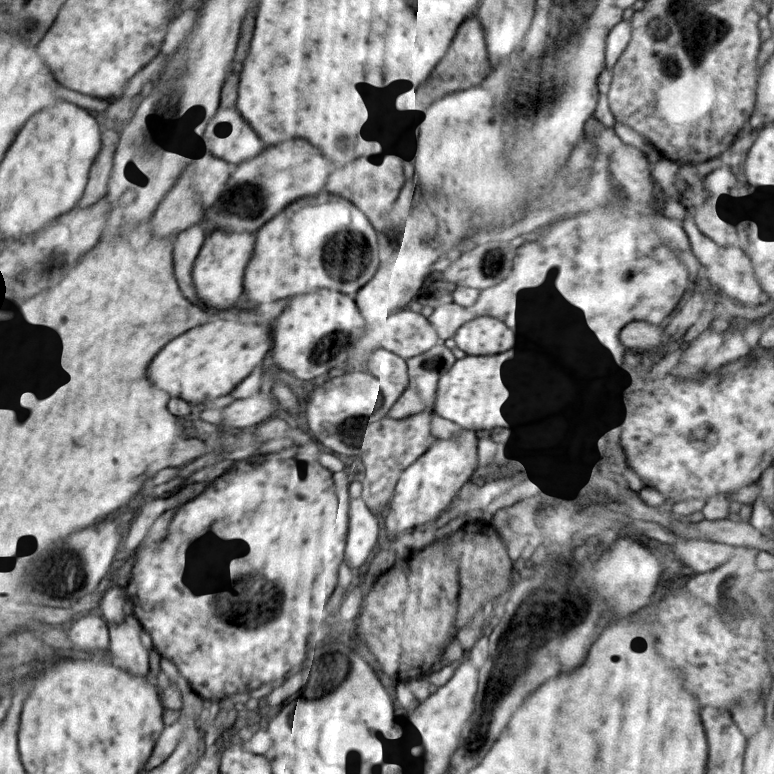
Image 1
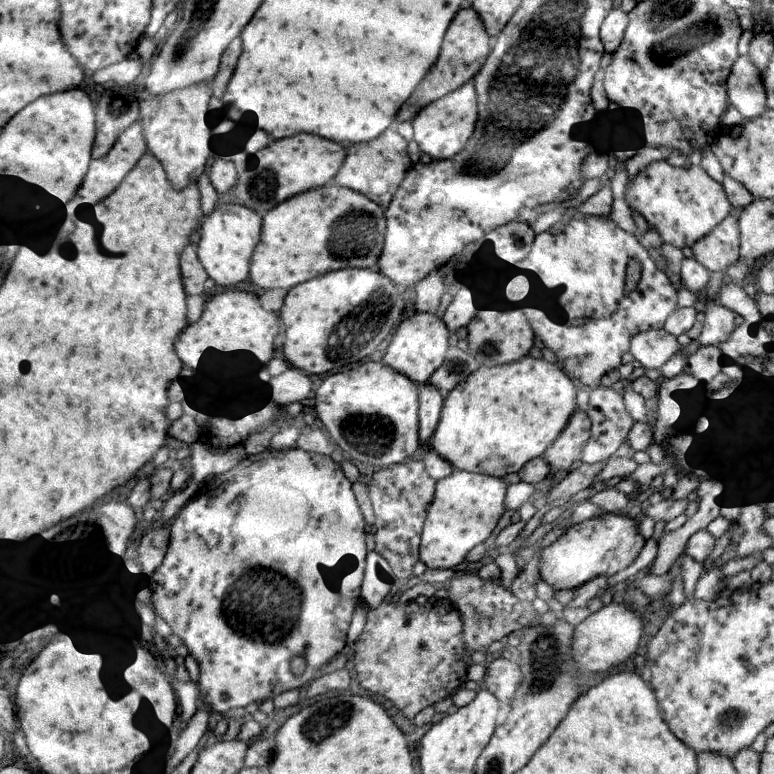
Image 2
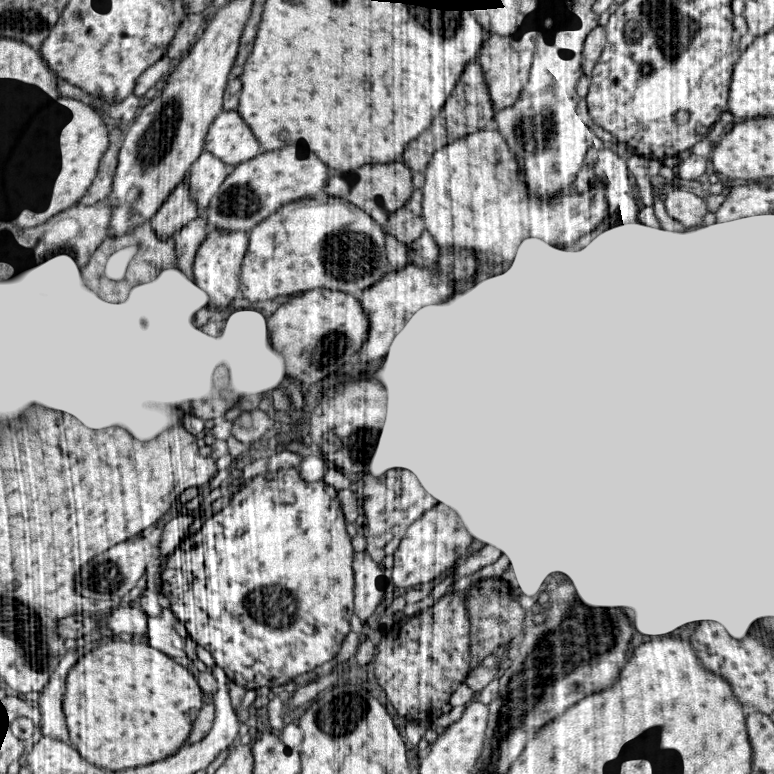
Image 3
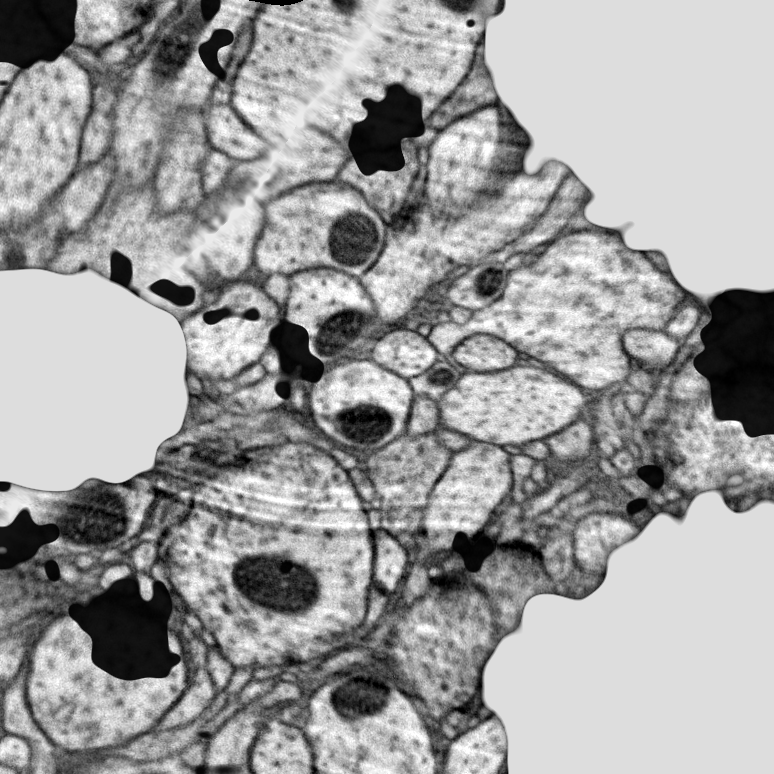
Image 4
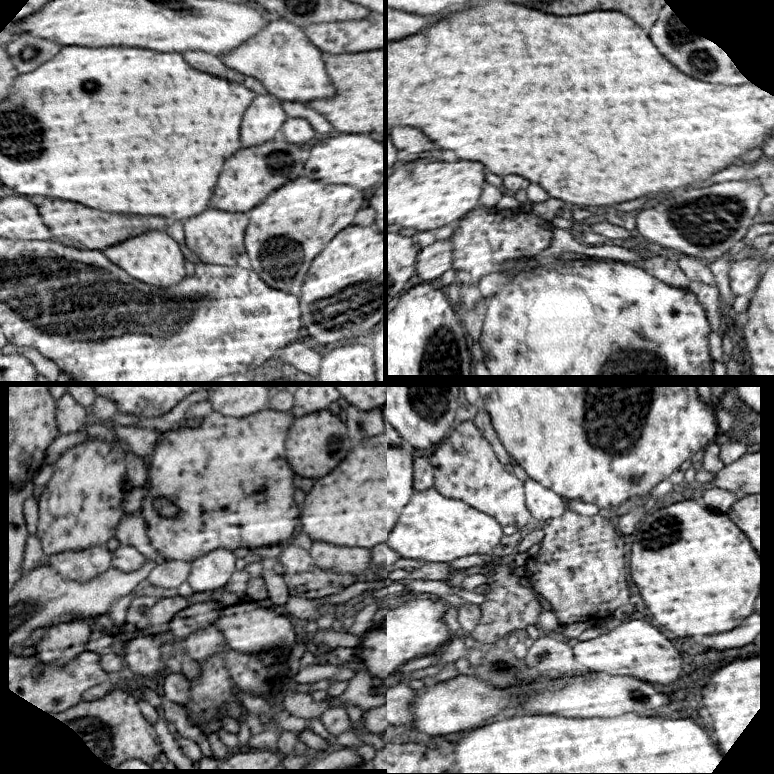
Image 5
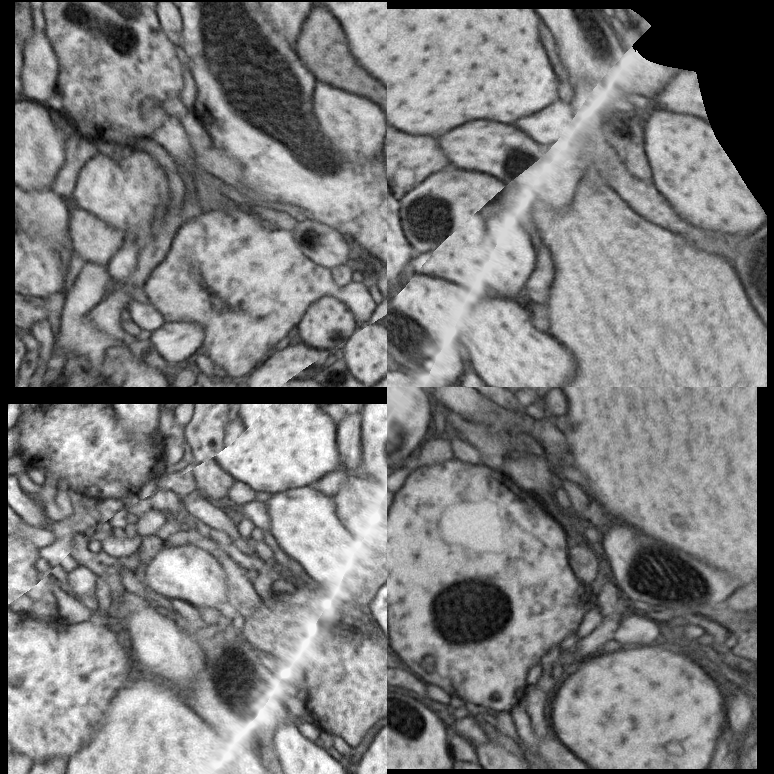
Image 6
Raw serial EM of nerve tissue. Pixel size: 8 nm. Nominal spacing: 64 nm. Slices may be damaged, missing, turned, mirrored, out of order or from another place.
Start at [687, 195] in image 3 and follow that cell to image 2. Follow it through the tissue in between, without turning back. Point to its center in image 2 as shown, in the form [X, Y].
[721, 247]

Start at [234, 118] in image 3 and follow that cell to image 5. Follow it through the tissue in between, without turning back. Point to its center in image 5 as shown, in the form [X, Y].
[265, 118]

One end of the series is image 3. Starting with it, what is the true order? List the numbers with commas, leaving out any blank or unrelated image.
3, 1, 4, 6, 2, 5

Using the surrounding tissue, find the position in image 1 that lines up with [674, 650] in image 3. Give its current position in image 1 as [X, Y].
[640, 631]

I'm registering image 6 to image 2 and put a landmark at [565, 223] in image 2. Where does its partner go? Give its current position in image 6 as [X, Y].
[255, 221]

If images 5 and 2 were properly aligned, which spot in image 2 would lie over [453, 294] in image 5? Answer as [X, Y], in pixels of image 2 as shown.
[312, 418]

